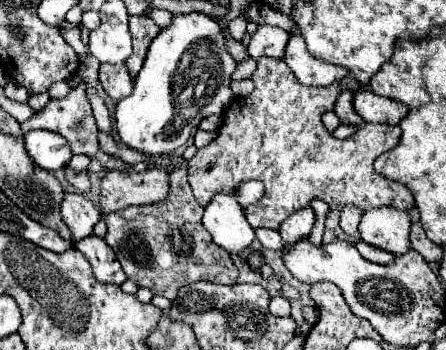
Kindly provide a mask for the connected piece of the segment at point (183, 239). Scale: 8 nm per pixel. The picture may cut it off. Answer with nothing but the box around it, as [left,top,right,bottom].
[104,168,238,300]

